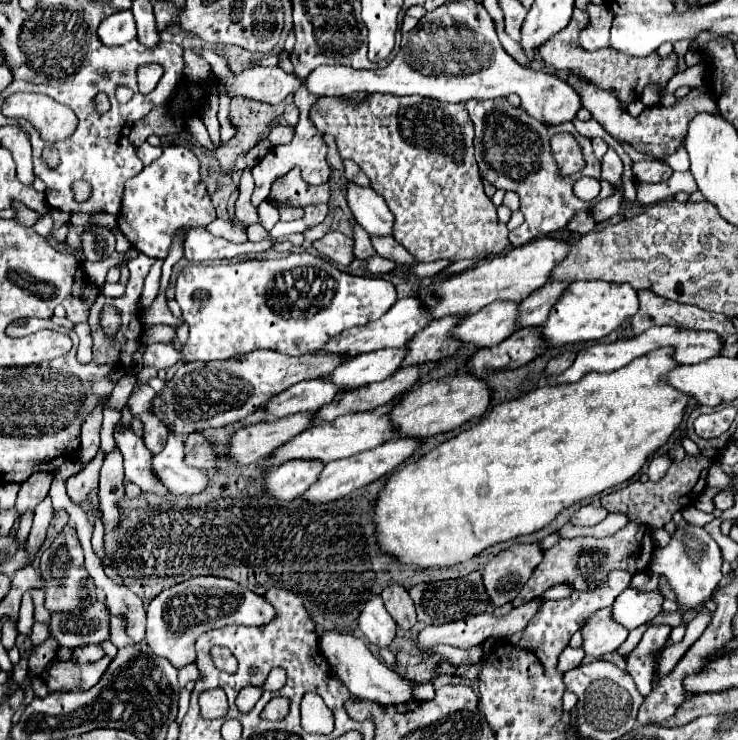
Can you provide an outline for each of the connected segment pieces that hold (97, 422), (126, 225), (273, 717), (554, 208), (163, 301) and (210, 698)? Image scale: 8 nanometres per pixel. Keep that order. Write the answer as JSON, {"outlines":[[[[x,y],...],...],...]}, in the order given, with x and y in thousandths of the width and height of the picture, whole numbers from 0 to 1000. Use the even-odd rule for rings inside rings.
{"outlines":[[[[137,542],[126,558],[121,558],[115,566],[112,566],[112,574],[110,574],[110,609],[107,609],[107,620],[110,626],[121,626],[131,607],[134,607],[134,580],[137,580],[137,566],[140,566],[140,558],[137,558],[137,550],[140,550],[142,542]]],[[[232,196],[221,201],[215,215],[194,226],[186,239],[172,245],[159,301],[186,339],[210,350],[221,350],[226,347],[234,318],[243,307],[275,307],[294,293],[286,264],[272,245],[270,228],[270,215],[264,207],[259,207],[256,199]]],[[[375,942],[359,953],[354,969],[364,972],[364,974],[375,974],[375,972],[383,972],[389,966],[389,961],[392,961],[392,947],[383,942]]],[[[676,131],[671,136],[638,134],[638,136],[630,139],[630,145],[633,145],[636,158],[644,169],[644,215],[646,215],[652,239],[660,242],[665,250],[671,250],[673,255],[698,258],[706,266],[706,285],[711,291],[711,299],[709,299],[706,307],[701,307],[698,312],[690,315],[690,326],[698,334],[711,331],[711,328],[728,323],[730,318],[744,318],[747,312],[763,309],[768,304],[768,299],[776,293],[779,285],[785,285],[785,282],[798,285],[809,269],[828,266],[836,258],[825,245],[814,242],[814,220],[804,209],[801,188],[785,182],[776,166],[763,166],[763,169],[755,169],[755,172],[744,169],[741,172],[741,169],[714,158],[706,145],[687,142],[684,131]],[[673,150],[679,150],[682,155],[687,155],[698,164],[673,164],[673,158],[671,158]],[[755,177],[776,180],[779,188],[785,191],[785,196],[790,199],[790,209],[793,209],[795,223],[782,236],[760,239],[755,234],[755,223],[752,223],[747,201],[744,201],[744,188]],[[790,236],[801,236],[801,239],[814,245],[814,261],[804,272],[790,272],[776,261],[779,245]]],[[[215,396],[207,407],[207,412],[202,418],[196,418],[194,423],[194,436],[207,442],[207,439],[215,439],[215,436],[224,436],[224,439],[234,439],[234,442],[243,442],[248,434],[240,431],[229,415],[226,415],[226,404],[224,396]]],[[[298,930],[278,934],[270,942],[270,953],[272,953],[272,966],[280,972],[304,969],[309,961],[306,938]]]]}

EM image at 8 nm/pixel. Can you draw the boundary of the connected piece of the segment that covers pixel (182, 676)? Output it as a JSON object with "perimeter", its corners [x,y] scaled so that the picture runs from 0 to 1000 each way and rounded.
{"perimeter":[[[251,899],[251,901],[245,901],[245,904],[243,904],[243,926],[251,928],[251,923],[259,920],[259,918],[262,918],[262,920],[270,918],[267,901],[264,901],[264,899]]]}

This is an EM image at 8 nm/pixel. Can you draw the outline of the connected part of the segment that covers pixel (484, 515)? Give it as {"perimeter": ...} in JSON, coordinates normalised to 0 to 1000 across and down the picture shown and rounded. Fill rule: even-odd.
{"perimeter":[[[890,472],[890,477],[866,482],[839,501],[795,504],[782,518],[728,523],[695,542],[671,547],[638,580],[598,599],[565,620],[560,631],[551,626],[530,642],[508,682],[511,734],[546,761],[608,766],[671,734],[730,718],[763,688],[852,650],[904,599],[928,561],[934,536],[893,515],[912,493],[917,488],[907,482],[907,472]]]}

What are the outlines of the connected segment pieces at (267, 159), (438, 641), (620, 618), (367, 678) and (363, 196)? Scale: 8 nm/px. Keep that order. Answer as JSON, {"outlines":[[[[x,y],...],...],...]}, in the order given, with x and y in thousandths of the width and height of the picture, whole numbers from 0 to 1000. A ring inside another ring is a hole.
{"outlines":[[[[408,118],[408,120],[400,126],[398,141],[405,145],[408,158],[405,158],[405,166],[402,166],[402,172],[400,172],[400,185],[397,185],[397,191],[389,193],[389,196],[383,196],[383,199],[378,196],[378,199],[367,201],[364,209],[359,209],[359,212],[340,228],[340,234],[343,234],[343,239],[346,239],[346,258],[343,258],[340,272],[343,272],[346,280],[348,280],[354,272],[362,269],[364,255],[367,255],[367,247],[370,247],[375,239],[383,239],[383,236],[386,236],[389,231],[394,231],[397,226],[408,226],[408,239],[411,239],[411,245],[419,247],[419,250],[438,250],[438,247],[443,247],[443,242],[446,242],[446,236],[449,236],[449,223],[440,218],[443,196],[438,193],[438,182],[435,182],[435,180],[427,174],[427,169],[419,164],[419,147],[421,147],[421,142],[424,142],[431,132],[432,130],[419,126],[413,118]]],[[[728,807],[728,809],[722,809],[722,812],[717,812],[706,820],[698,820],[684,834],[671,834],[668,828],[652,828],[652,831],[644,831],[644,834],[633,834],[627,839],[614,839],[614,842],[603,842],[603,845],[581,845],[568,855],[565,872],[570,877],[584,877],[584,874],[592,874],[592,872],[611,872],[611,874],[622,874],[622,877],[638,877],[638,874],[646,874],[646,872],[657,869],[665,861],[668,864],[692,861],[695,855],[703,855],[706,850],[711,850],[711,845],[733,826],[736,812],[738,812],[736,807]]],[[[852,791],[847,799],[836,804],[836,809],[828,818],[828,826],[833,839],[855,853],[882,839],[898,823],[898,812],[901,807],[896,796],[874,799]]],[[[435,855],[432,858],[432,877],[435,885],[446,893],[446,901],[451,904],[454,915],[459,915],[476,939],[486,945],[497,945],[514,953],[538,953],[538,950],[554,950],[562,945],[560,934],[568,923],[543,915],[538,907],[516,896],[492,869],[492,864],[481,864],[473,855]]],[[[478,245],[470,247],[470,277],[476,280],[484,301],[503,318],[530,318],[533,288],[522,272],[503,255],[486,253]]]]}

